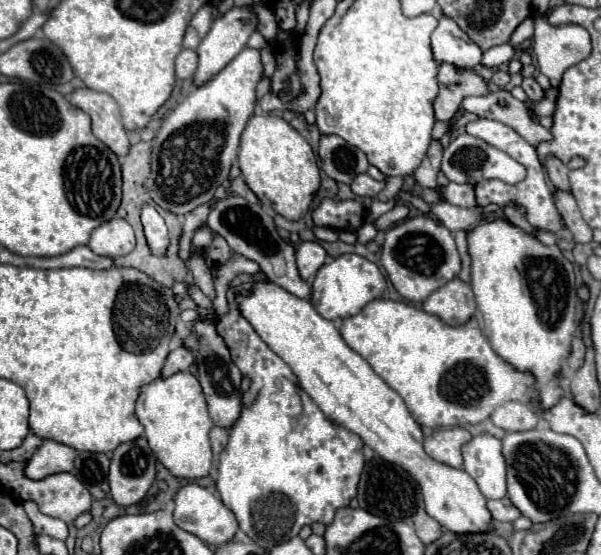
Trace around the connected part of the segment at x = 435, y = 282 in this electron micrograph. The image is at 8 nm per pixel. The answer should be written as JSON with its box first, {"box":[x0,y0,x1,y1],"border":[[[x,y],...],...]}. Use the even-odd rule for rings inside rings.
{"box":[381,215,461,303],"border":[[[429,215],[403,219],[385,233],[385,243],[381,249],[381,265],[385,267],[399,295],[417,303],[423,303],[433,291],[449,283],[461,271],[461,259],[451,231]]]}

